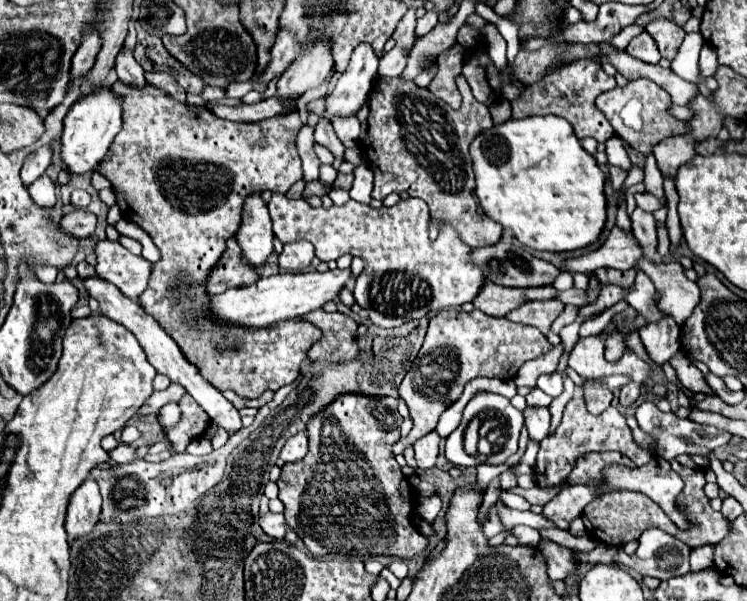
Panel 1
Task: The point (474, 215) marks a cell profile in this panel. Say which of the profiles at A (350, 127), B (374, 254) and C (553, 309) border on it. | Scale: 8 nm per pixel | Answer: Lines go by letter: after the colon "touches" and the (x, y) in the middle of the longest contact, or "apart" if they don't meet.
A: touches (360, 128)
B: touches (427, 206)
C: apart

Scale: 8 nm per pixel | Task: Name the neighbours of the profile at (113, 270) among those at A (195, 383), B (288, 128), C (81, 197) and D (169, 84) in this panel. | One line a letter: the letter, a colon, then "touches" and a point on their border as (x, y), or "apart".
A: touches (116, 287)
B: touches (147, 281)
C: apart
D: apart

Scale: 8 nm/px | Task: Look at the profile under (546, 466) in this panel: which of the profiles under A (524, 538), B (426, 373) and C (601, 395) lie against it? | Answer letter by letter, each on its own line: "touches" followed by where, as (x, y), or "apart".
A: apart
B: apart
C: touches (587, 407)

